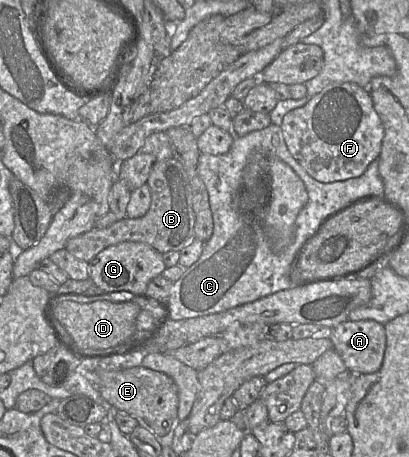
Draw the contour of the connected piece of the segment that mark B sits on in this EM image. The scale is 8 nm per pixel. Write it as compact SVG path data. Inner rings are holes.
M174 157L156 161L151 168L147 184L150 188L151 204L144 216L126 216L108 227L93 228L70 238L65 248L76 258L89 262L106 247L124 241L145 243L162 254L168 251L181 251L188 246L196 238L195 214L192 207L192 187L184 166Z

